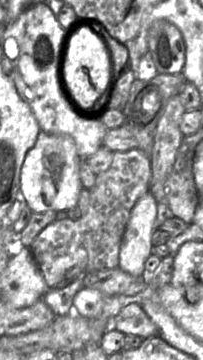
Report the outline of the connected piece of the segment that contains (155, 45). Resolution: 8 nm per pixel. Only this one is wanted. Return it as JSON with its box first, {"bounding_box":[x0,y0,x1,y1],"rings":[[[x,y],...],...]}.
{"bounding_box":[148,20,186,74],"rings":[[[156,20],[148,32],[148,53],[157,72],[172,74],[183,72],[186,48],[179,29],[167,20]]]}

